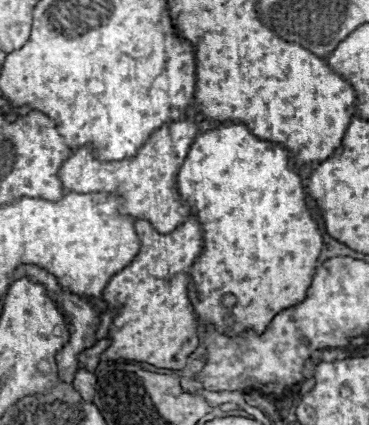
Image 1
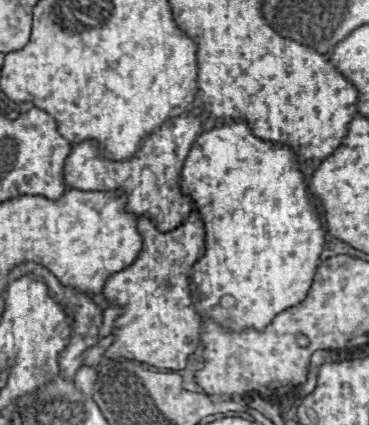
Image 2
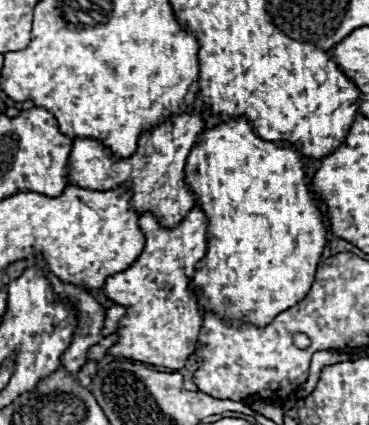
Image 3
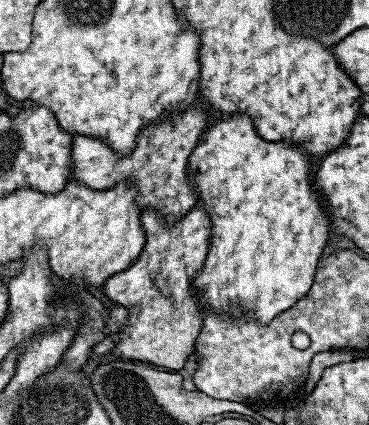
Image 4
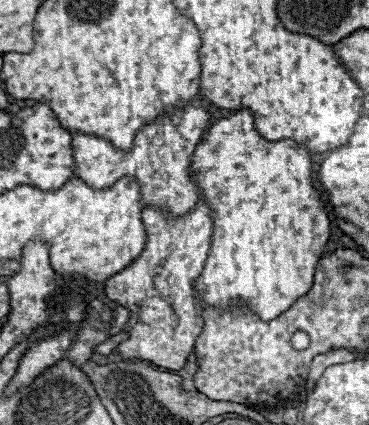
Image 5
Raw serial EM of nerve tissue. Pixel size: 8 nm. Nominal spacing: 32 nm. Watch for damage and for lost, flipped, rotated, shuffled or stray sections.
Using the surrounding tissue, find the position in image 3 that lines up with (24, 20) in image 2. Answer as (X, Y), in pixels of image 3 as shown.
(24, 20)

